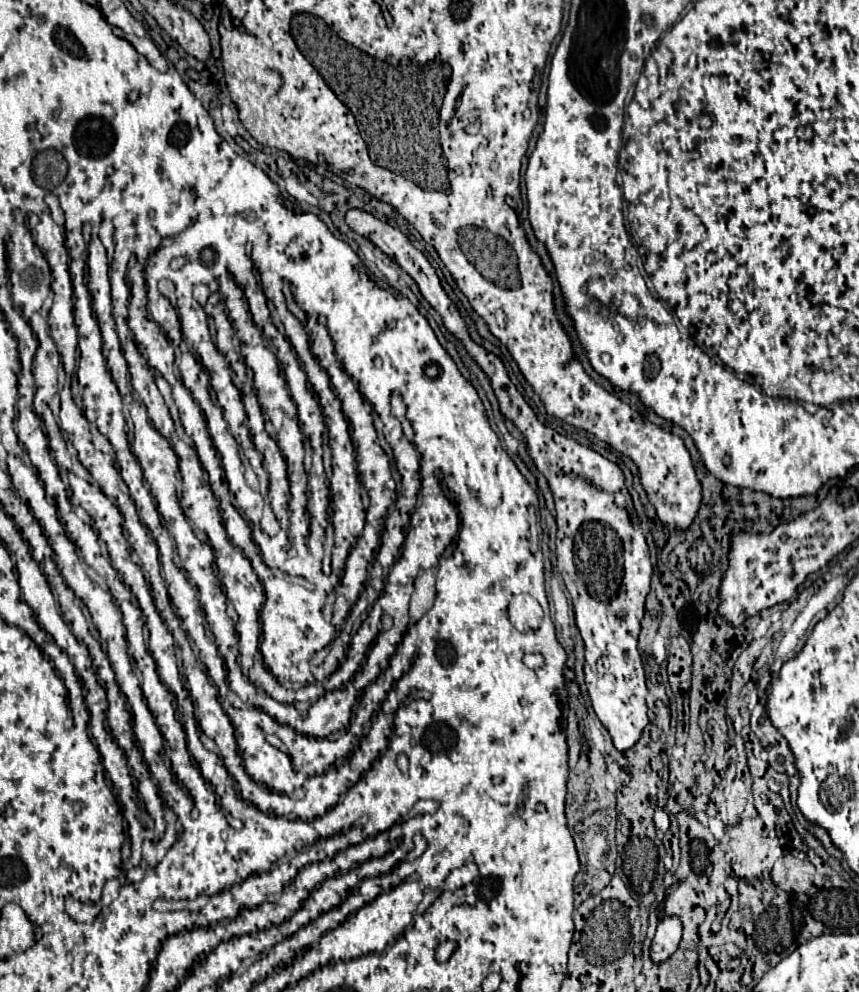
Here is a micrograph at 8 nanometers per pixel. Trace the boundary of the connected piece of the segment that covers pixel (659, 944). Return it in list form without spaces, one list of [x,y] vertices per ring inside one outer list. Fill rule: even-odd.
[[[665,917],[657,925],[657,933],[653,937],[649,955],[655,965],[667,961],[679,947],[681,941],[681,921],[677,917]]]

